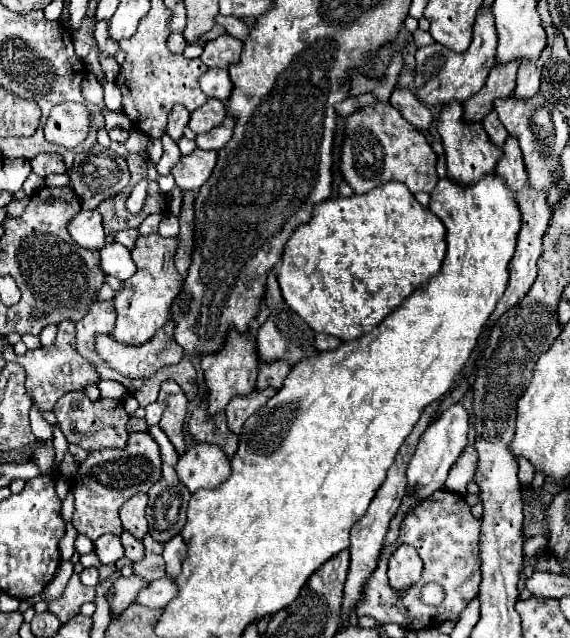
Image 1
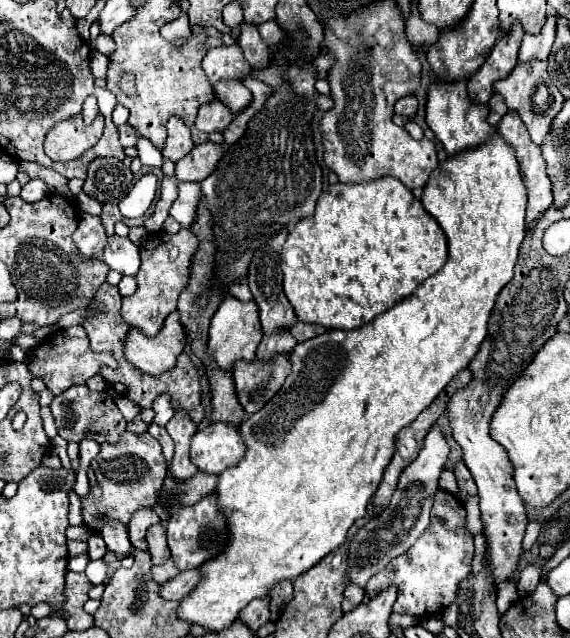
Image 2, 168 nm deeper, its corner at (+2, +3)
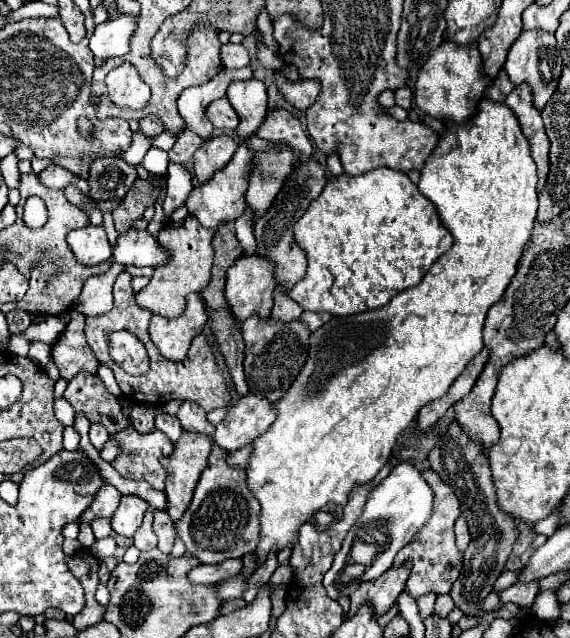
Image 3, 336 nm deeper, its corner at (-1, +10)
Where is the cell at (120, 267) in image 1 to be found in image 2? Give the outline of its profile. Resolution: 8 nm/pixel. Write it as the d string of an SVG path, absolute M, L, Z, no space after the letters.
M112 236L104 248L102 260L110 266L110 270L116 270L126 276L136 276L140 270L138 246L132 244L128 238Z

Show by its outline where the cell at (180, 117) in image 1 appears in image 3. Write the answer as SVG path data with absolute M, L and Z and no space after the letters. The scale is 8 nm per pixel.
M187 129L187 131L183 131L183 133L177 137L173 149L169 151L169 159L171 159L173 163L185 165L187 161L191 161L193 153L195 153L195 149L197 149L199 145L201 145L201 137L197 137L197 133L191 133L191 129Z

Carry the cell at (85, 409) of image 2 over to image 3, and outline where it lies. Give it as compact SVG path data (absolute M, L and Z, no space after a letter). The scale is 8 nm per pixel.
M83 371L77 373L69 381L63 397L73 405L77 413L85 415L91 423L103 425L111 435L131 425L129 417L123 415L117 397L107 391L107 387L97 375Z

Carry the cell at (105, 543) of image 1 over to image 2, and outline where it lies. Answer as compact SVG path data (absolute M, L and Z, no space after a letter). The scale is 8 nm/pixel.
M110 520L102 528L102 538L106 542L106 548L116 554L128 554L132 550L132 544L128 540L128 526L120 524L118 520Z

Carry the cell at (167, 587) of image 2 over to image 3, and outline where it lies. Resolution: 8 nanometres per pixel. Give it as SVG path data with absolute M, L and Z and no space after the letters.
M229 559L221 561L217 565L197 565L189 571L189 581L193 583L219 583L227 577L233 577L243 567L241 559Z

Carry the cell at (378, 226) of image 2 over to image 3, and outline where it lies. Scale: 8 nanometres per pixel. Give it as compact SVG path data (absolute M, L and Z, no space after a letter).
M377 167L365 175L359 175L359 177L351 177L347 173L339 175L339 177L331 177L325 185L325 189L321 191L321 195L309 205L309 209L305 211L305 215L295 223L295 241L297 245L305 251L307 255L307 261L309 261L309 267L307 267L307 275L289 291L289 297L299 303L305 311L327 311L331 315L355 315L355 313L363 313L363 311L369 311L369 309L379 309L383 307L387 301L391 301L391 297L395 297L397 293L401 293L403 289L409 289L409 287L415 287L423 275L429 271L429 267L443 255L451 249L453 245L453 239L451 239L451 233L445 229L445 225L441 223L439 215L437 215L437 209L433 207L433 203L423 197L417 189L415 183L411 183L411 179L401 173L401 171L393 171L389 167Z

